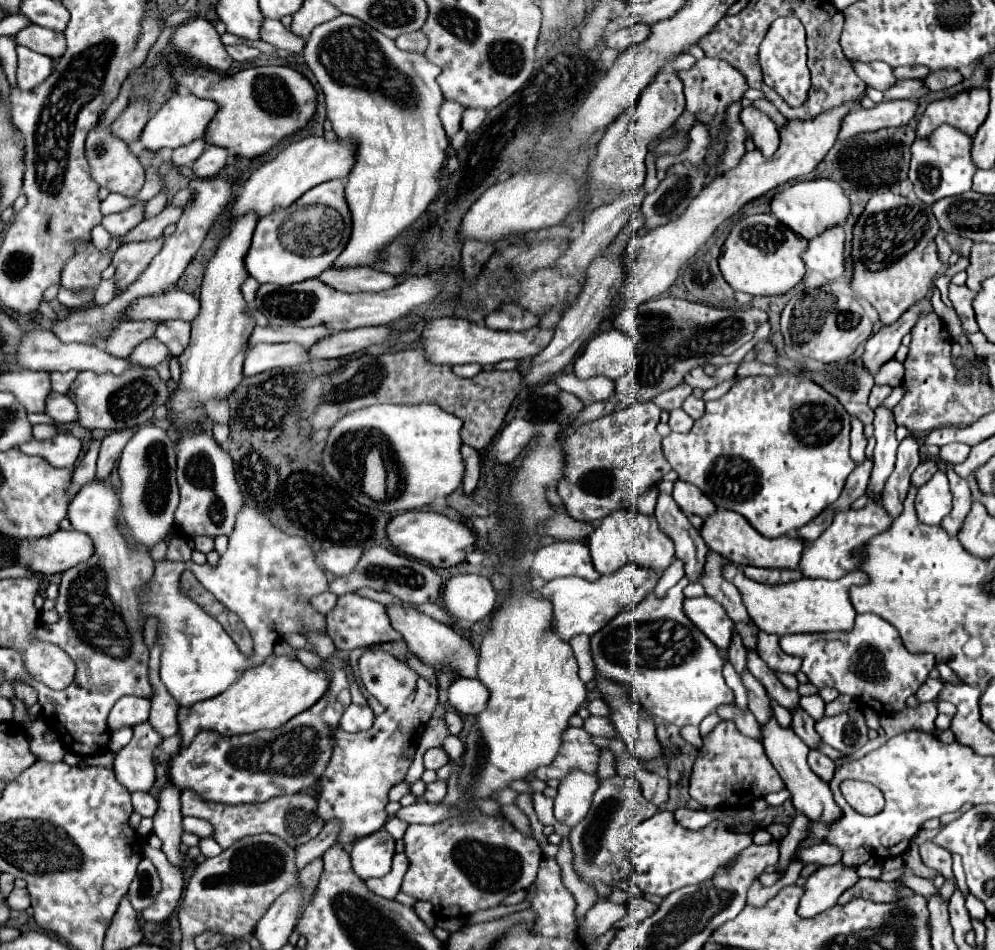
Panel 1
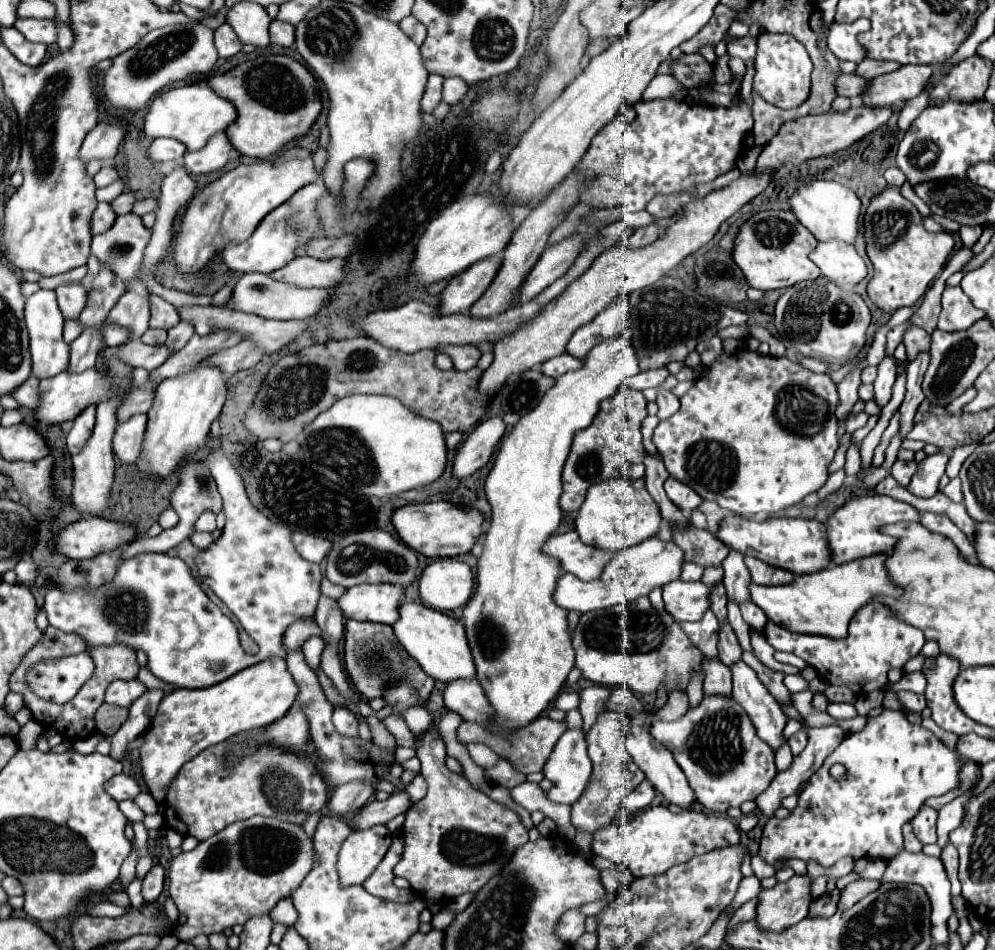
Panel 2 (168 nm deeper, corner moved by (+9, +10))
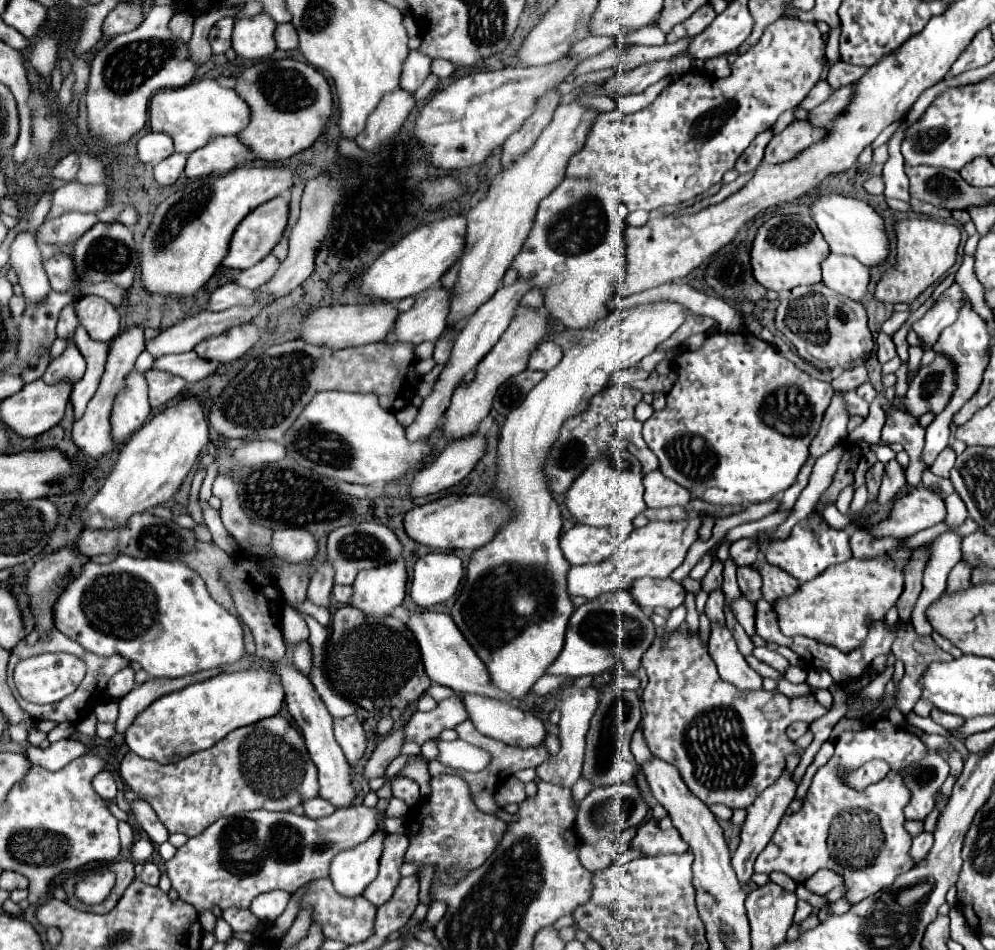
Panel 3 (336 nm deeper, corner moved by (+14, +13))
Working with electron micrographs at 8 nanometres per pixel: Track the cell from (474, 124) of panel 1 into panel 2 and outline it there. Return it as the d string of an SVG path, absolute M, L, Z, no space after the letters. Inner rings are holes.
M446 78L444 82L444 102L450 104L450 106L456 106L462 102L462 98L466 96L468 92L468 86L466 82L462 82L460 78Z

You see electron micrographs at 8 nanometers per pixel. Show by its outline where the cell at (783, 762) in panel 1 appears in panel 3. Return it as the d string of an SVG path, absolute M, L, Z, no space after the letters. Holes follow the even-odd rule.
M711 623L711 633L709 633L709 655L713 657L719 675L733 683L735 687L741 689L757 689L761 687L761 675L755 673L745 657L739 653L737 643L731 635L731 631L725 627L725 623Z

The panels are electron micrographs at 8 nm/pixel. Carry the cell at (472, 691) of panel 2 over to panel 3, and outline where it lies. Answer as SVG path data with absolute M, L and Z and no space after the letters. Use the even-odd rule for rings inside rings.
M463 695L463 701L469 711L469 719L483 735L493 737L493 739L501 739L503 743L515 745L515 747L537 747L537 745L545 743L545 737L547 737L545 725L533 713L525 715L525 711L515 705L495 701L495 699L485 699L481 695Z

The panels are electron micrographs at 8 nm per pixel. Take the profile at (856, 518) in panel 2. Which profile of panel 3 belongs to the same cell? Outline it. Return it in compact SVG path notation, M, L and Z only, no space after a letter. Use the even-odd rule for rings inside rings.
M919 487L895 499L889 517L873 523L871 531L873 535L893 535L897 539L905 539L921 529L941 523L945 515L947 509L943 497L931 489Z

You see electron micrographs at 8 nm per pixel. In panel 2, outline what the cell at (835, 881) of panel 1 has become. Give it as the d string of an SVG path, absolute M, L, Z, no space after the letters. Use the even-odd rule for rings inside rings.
M794 874L786 882L778 882L770 890L758 894L758 924L766 930L784 930L808 916L812 902L812 878L808 874Z

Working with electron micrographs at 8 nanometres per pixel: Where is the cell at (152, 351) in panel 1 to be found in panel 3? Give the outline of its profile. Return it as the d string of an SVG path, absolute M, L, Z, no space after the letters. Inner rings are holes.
M81 295L73 307L79 323L85 327L91 339L107 343L117 337L121 317L115 307L107 303L107 299L101 299L97 295Z

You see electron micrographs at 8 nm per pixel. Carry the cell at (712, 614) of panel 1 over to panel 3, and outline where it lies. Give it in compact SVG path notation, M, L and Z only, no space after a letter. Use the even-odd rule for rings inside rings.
M641 577L627 591L633 597L633 601L643 609L655 609L655 607L675 609L685 603L683 585L669 577L667 579Z

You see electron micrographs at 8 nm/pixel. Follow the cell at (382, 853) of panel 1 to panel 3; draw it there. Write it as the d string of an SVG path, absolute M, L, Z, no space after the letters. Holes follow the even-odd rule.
M373 833L365 843L343 851L331 863L329 879L343 897L359 897L365 887L377 877L383 833Z

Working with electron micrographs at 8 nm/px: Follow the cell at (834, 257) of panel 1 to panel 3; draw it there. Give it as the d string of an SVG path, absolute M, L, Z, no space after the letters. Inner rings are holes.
M829 255L823 269L823 283L835 293L849 297L853 301L861 301L867 293L869 285L869 269L853 257L847 255Z

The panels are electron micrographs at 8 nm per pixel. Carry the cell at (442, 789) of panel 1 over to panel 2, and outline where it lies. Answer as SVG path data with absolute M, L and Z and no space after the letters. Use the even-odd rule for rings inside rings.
M418 774L418 776L406 786L406 792L410 794L410 800L412 800L412 802L422 800L422 798L426 796L426 780Z

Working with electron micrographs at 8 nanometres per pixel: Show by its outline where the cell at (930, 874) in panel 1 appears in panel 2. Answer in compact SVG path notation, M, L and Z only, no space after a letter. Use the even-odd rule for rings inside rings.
M904 824L902 832L904 832L904 850L918 854L922 850L922 844L916 840L916 836L912 832L912 824Z

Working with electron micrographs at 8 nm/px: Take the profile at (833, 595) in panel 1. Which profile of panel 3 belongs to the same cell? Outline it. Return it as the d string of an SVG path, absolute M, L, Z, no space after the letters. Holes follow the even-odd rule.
M969 518L959 527L948 527L941 522L925 531L919 531L917 535L909 539L903 539L901 549L895 553L881 555L871 561L849 559L845 563L839 563L837 567L829 567L829 571L823 571L821 577L801 585L801 591L797 591L797 595L789 595L775 605L783 635L789 635L789 637L807 635L821 643L833 645L843 653L857 649L859 645L863 645L869 633L869 621L881 621L901 597L901 587L903 587L901 569L913 549L917 549L923 543L931 543L935 537L939 537L948 530L955 531L964 537L978 531L979 528L979 525Z

